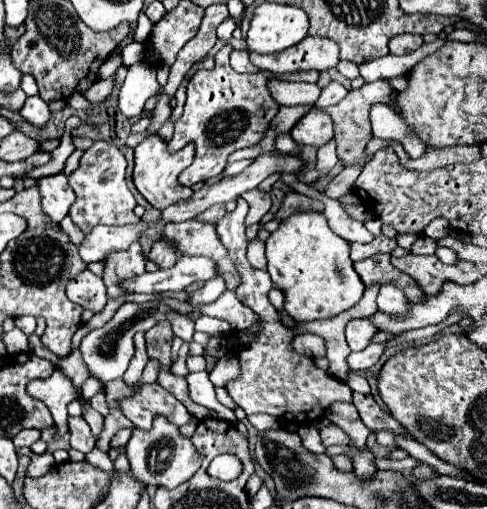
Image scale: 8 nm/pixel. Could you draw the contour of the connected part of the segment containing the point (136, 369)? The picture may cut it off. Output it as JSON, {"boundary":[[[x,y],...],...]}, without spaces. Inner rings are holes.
{"boundary":[[[136,333],[136,335],[134,335],[134,345],[136,345],[136,353],[134,353],[132,361],[130,361],[128,371],[124,373],[124,381],[126,381],[128,385],[138,383],[138,379],[140,379],[140,375],[142,375],[142,369],[144,369],[144,365],[146,365],[148,359],[150,359],[150,357],[146,355],[146,339],[144,339],[144,333]]]}

